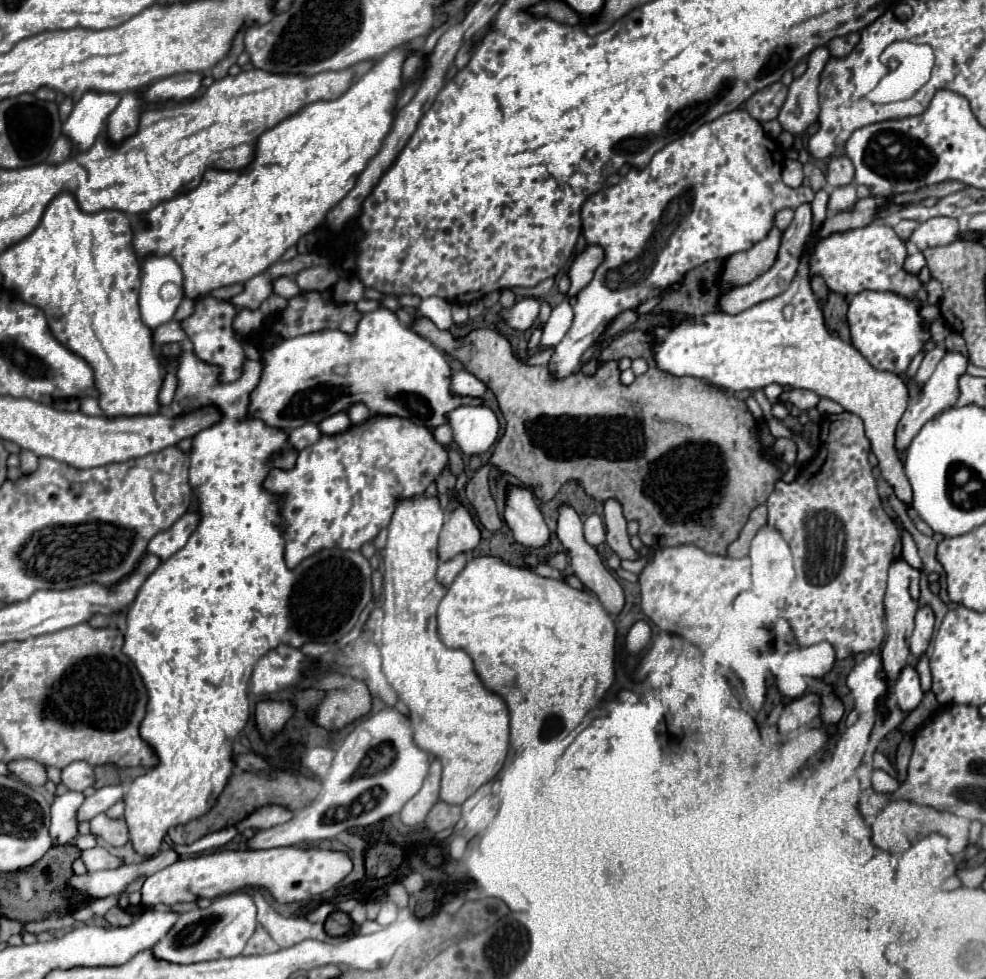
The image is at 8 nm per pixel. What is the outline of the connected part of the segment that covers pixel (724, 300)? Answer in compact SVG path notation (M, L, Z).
M802 203L802 205L794 211L794 215L792 215L792 209L782 209L782 211L778 211L778 213L774 215L774 225L776 225L778 229L782 229L782 231L790 225L790 227L784 231L784 235L782 235L782 247L780 247L780 253L778 253L776 263L774 263L764 275L760 275L758 279L754 279L752 283L742 285L742 287L734 287L734 289L726 291L724 295L720 295L718 309L720 309L722 313L728 313L728 315L742 313L744 309L748 309L748 307L752 307L752 305L756 305L756 303L760 303L760 301L772 299L772 297L780 295L782 291L786 291L786 287L790 287L790 283L792 283L792 279L794 279L794 275L796 275L798 263L800 263L802 249L804 249L804 245L806 245L806 241L808 241L808 237L810 237L810 233L812 233L812 209L810 209L810 203Z

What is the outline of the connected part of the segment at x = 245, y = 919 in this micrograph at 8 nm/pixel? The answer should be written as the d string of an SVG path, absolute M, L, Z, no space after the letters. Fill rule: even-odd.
M240 891L222 895L206 909L194 909L182 913L174 927L152 947L154 955L172 963L198 963L222 957L238 957L256 929L256 907L252 895Z

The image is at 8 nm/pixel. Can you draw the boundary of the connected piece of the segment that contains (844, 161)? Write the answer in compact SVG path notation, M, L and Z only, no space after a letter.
M846 155L830 161L828 173L826 173L826 183L830 187L844 187L844 185L854 183L854 165L850 163L850 159Z

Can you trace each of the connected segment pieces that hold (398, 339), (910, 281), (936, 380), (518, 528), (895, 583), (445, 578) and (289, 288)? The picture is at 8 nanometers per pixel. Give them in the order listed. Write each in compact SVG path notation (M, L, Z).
M380 307L372 313L364 313L358 327L356 327L356 333L354 335L346 335L342 331L336 331L336 329L326 329L326 331L320 331L320 333L308 333L308 335L300 335L300 337L294 337L294 339L286 339L286 341L280 341L278 345L274 345L272 349L268 349L264 355L262 355L262 375L260 375L260 381L256 385L256 389L250 393L250 405L248 405L248 413L246 413L246 419L260 419L264 421L268 427L278 427L278 429L294 429L294 427L302 427L306 423L320 423L324 417L330 417L334 413L340 413L340 411L348 411L348 407L352 403L364 403L372 415L398 415L398 417L404 417L404 419L410 419L412 423L418 423L418 425L424 425L428 429L434 429L442 423L448 423L448 413L454 409L454 407L460 407L460 405L482 405L484 401L480 397L468 397L468 395L456 395L452 393L450 389L450 377L452 377L452 369L444 357L444 353L440 349L436 349L428 339L420 337L418 333L414 333L412 329L408 329L408 325L402 325L398 321L398 317L394 315L394 311L386 309L386 307Z
M872 223L846 233L830 235L828 239L820 241L810 255L810 277L824 277L832 293L842 293L848 297L864 289L894 291L896 295L920 303L920 315L924 319L924 325L930 327L940 317L940 307L928 303L926 283L922 283L918 275L912 275L904 269L906 257L906 245L902 239L898 239L894 229L884 223Z
M948 351L946 357L938 363L934 375L920 389L920 393L914 399L910 399L908 409L906 409L906 413L902 415L902 419L896 427L896 451L898 453L906 451L906 447L910 445L910 441L914 439L914 435L922 429L922 425L926 421L930 421L932 417L936 417L938 413L946 411L946 409L950 409L956 403L956 399L958 399L958 375L962 375L964 371L966 371L966 357L960 355L960 353L950 353Z
M508 485L506 489L506 505L504 505L504 521L506 525L512 529L514 533L514 539L526 547L542 547L548 543L550 539L550 529L538 509L538 503L536 503L536 497L526 489L526 487L520 487L520 485Z
M898 559L890 565L890 571L888 571L888 589L886 589L886 597L884 597L884 609L886 609L886 629L888 629L888 637L886 637L886 643L880 651L880 657L882 657L882 671L880 671L880 677L892 685L900 671L908 665L908 639L912 635L912 629L914 629L914 615L918 611L918 595L920 595L920 589L918 589L918 581L920 581L920 571L912 569L906 561Z
M460 553L460 555L456 555L454 559L440 563L438 573L436 573L436 579L438 579L442 585L448 587L448 585L454 581L454 577L458 575L458 571L462 571L462 567L464 567L466 563L468 563L468 553Z
M282 275L282 277L276 277L276 279L272 281L272 291L274 291L276 295L284 297L284 299L290 299L290 297L302 293L302 289L296 285L296 281L294 281L292 277L284 277L284 275Z

